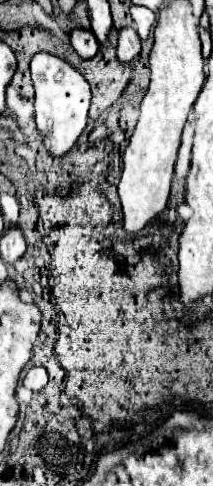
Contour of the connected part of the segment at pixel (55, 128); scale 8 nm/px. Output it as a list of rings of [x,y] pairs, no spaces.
[[[38,52],[32,58],[30,68],[36,88],[36,126],[44,134],[46,150],[52,156],[64,156],[66,152],[70,152],[70,148],[76,144],[78,136],[86,128],[92,98],[90,84],[66,60],[48,52]]]

